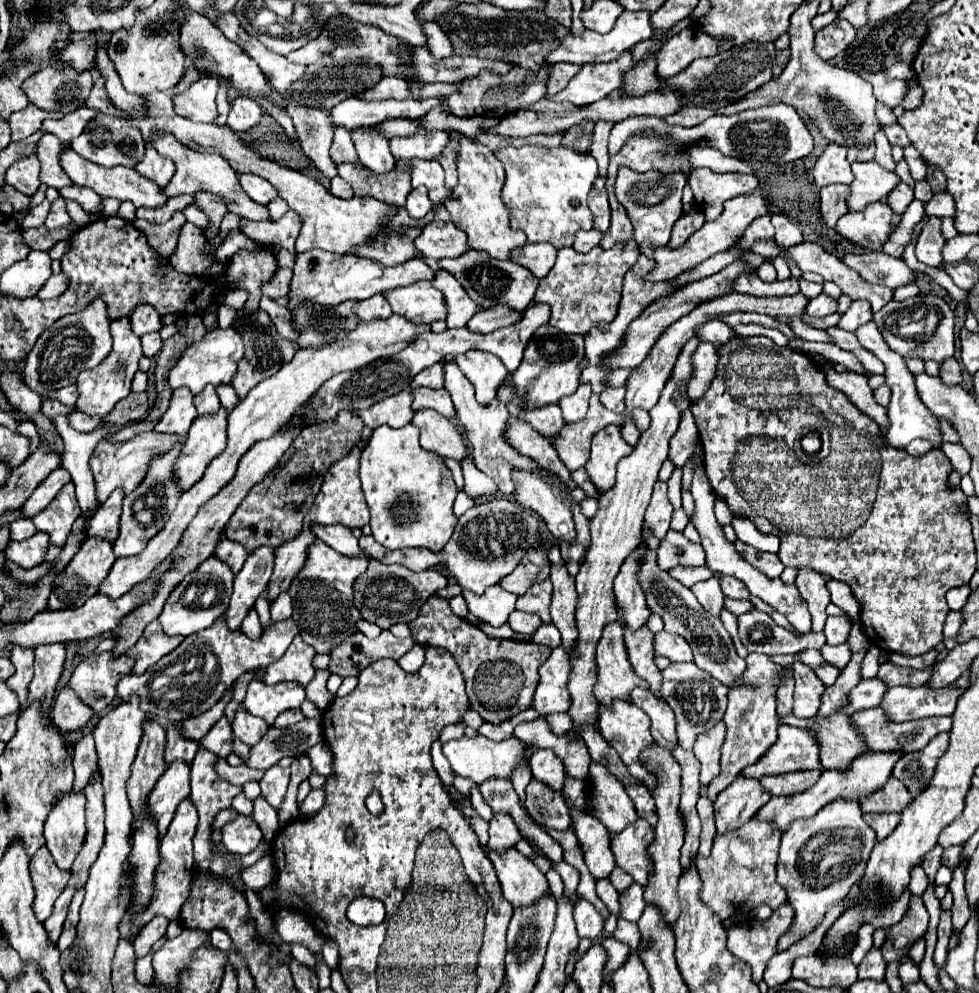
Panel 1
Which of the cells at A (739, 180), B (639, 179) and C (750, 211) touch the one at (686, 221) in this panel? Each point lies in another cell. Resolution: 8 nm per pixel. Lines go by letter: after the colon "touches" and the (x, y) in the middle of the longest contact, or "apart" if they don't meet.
A: touches (701, 211)
B: touches (671, 229)
C: touches (686, 239)

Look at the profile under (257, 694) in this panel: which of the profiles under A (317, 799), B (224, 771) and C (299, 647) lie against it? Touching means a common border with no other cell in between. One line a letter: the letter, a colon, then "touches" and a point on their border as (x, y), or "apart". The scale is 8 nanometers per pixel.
A: apart
B: apart
C: touches (282, 681)

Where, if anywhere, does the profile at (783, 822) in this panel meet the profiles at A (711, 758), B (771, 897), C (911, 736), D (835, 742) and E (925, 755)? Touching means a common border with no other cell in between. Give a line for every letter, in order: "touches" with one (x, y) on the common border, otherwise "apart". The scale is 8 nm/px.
A: apart
B: touches (769, 823)
C: touches (886, 751)
D: touches (849, 766)
E: touches (894, 765)

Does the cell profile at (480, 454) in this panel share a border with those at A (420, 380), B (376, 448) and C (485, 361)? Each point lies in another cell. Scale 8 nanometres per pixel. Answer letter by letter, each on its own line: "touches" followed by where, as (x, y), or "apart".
A: touches (443, 375)
B: apart
C: touches (472, 386)

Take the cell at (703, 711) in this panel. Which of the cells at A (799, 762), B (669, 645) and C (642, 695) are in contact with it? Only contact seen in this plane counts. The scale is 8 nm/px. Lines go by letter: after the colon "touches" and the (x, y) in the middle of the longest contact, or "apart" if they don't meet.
A: apart
B: touches (682, 661)
C: touches (674, 718)

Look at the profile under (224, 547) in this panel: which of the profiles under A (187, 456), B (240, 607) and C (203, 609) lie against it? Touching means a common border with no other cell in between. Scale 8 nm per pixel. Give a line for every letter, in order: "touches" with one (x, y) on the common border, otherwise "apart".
A: apart
B: touches (243, 564)
C: touches (224, 562)

